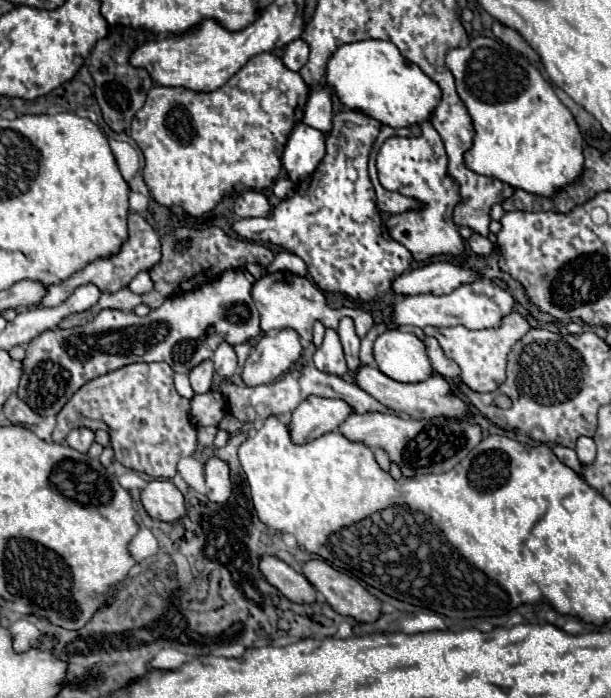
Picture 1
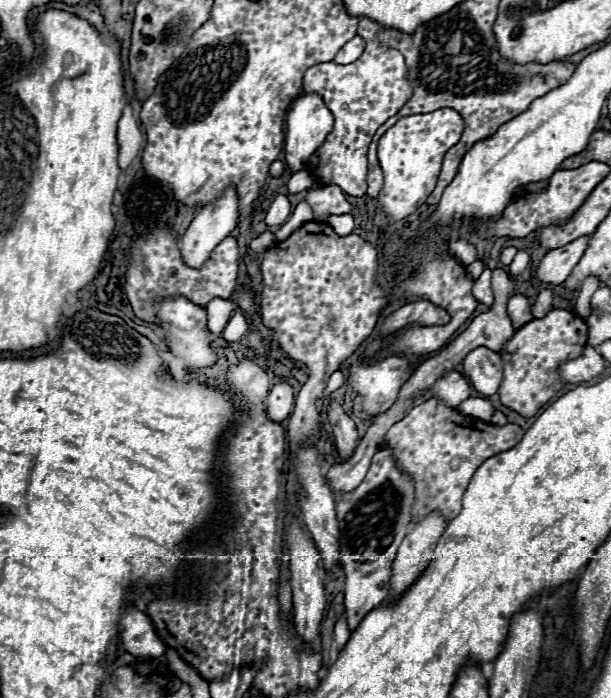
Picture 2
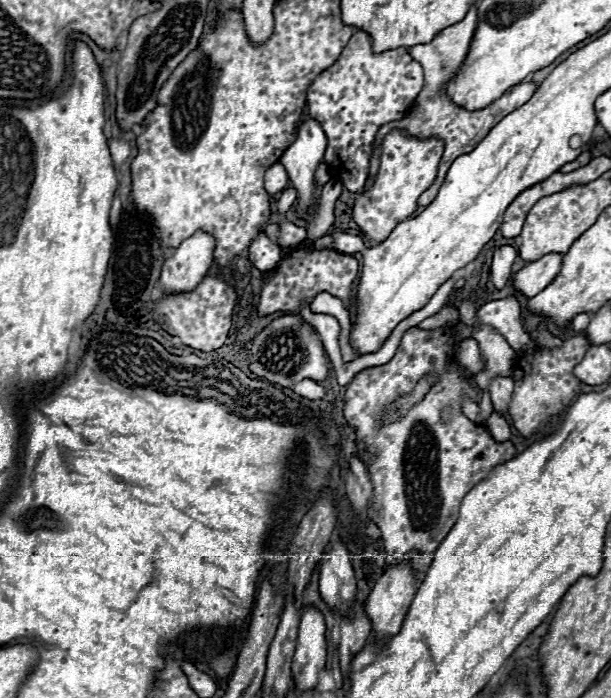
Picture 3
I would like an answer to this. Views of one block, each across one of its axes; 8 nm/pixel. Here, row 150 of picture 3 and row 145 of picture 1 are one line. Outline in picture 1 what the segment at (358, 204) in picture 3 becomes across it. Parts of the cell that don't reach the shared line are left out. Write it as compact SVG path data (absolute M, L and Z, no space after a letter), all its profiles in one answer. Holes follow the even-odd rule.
M426 120L420 124L422 134L412 138L390 138L382 144L378 152L378 176L380 184L386 190L399 192L405 196L412 197L420 202L422 210L406 210L402 214L394 214L388 218L386 228L390 238L400 242L410 250L414 260L424 262L438 254L460 254L464 250L464 240L458 232L458 228L452 222L452 210L458 196L458 186L448 176L448 156L444 150L444 144L434 130L434 126Z

